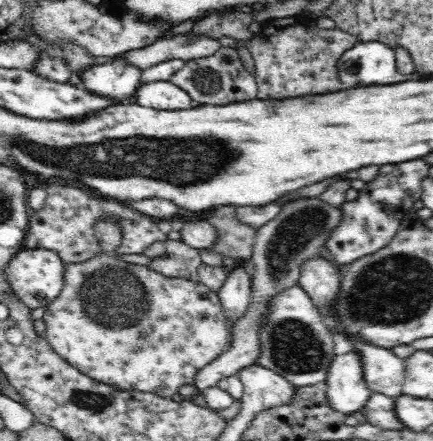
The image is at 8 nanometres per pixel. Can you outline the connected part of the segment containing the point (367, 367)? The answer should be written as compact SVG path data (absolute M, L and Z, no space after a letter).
M354 344L355 350L363 359L364 379L370 393L378 392L388 397L398 397L402 395L402 384L405 379L405 362L402 358L397 357L390 348L381 348L370 344Z

